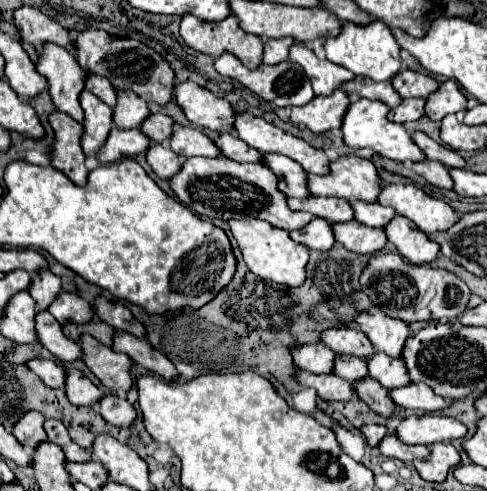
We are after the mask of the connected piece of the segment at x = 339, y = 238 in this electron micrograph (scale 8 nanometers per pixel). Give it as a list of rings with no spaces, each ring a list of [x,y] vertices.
[[[356,220],[344,224],[332,224],[336,242],[356,254],[374,254],[386,246],[386,234],[382,228],[370,228]]]

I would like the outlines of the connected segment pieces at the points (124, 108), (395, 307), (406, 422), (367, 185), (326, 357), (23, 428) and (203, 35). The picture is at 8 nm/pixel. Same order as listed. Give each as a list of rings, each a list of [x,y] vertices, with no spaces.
[[[116,92],[118,104],[112,110],[112,120],[118,128],[140,128],[142,120],[150,114],[146,102],[136,92]]]
[[[378,252],[368,264],[366,272],[362,272],[362,290],[378,306],[386,316],[416,322],[416,320],[456,320],[470,300],[470,290],[464,280],[448,270],[438,270],[432,266],[414,266],[400,254]]]
[[[418,414],[408,416],[396,428],[396,436],[404,444],[432,444],[432,442],[450,442],[454,438],[466,436],[466,426],[456,418],[444,414]]]
[[[340,156],[336,162],[330,162],[328,174],[308,174],[306,180],[314,196],[338,196],[364,202],[374,202],[382,188],[374,164],[360,156]]]
[[[318,342],[318,344],[294,344],[292,346],[292,360],[298,368],[302,370],[310,370],[310,372],[322,372],[322,374],[330,374],[332,372],[332,364],[334,364],[334,352],[330,348],[326,348],[326,344]]]
[[[26,412],[14,426],[12,434],[24,444],[24,446],[30,446],[30,448],[38,448],[38,444],[46,442],[48,436],[46,436],[46,430],[44,430],[44,416],[38,414],[38,412]]]
[[[186,14],[180,22],[180,34],[184,38],[184,42],[202,52],[202,54],[208,54],[208,56],[214,56],[218,58],[222,52],[230,52],[234,54],[238,60],[242,60],[242,64],[246,68],[258,68],[262,64],[262,52],[264,52],[264,42],[258,38],[258,36],[252,36],[252,34],[246,34],[242,28],[240,28],[240,20],[236,16],[228,16],[226,20],[222,22],[204,22],[204,20],[198,20],[190,14]]]

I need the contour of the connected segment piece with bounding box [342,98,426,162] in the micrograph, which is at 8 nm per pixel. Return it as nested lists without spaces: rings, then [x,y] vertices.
[[[360,98],[358,102],[350,104],[350,108],[344,116],[344,124],[342,124],[344,142],[352,148],[372,148],[380,156],[390,158],[394,162],[422,162],[422,160],[426,160],[426,154],[422,154],[422,150],[414,144],[414,140],[406,132],[404,124],[390,122],[388,112],[390,112],[390,108],[386,104],[374,102],[368,98]]]

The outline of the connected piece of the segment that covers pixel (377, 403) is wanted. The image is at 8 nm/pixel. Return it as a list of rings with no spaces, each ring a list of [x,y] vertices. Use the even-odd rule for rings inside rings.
[[[364,376],[362,380],[354,382],[354,392],[362,402],[366,402],[380,416],[388,418],[396,410],[396,404],[388,398],[388,390],[382,388],[378,384],[378,380],[374,380],[370,376]]]

